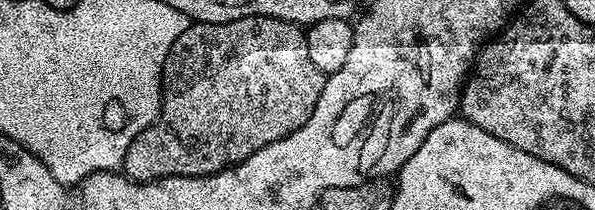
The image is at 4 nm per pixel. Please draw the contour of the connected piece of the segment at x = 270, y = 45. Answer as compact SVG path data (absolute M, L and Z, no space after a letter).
M245 17L232 23L192 23L172 43L162 65L162 109L147 129L132 139L121 172L130 180L203 177L248 159L260 147L284 139L312 115L327 74L312 63L303 26L271 17Z

